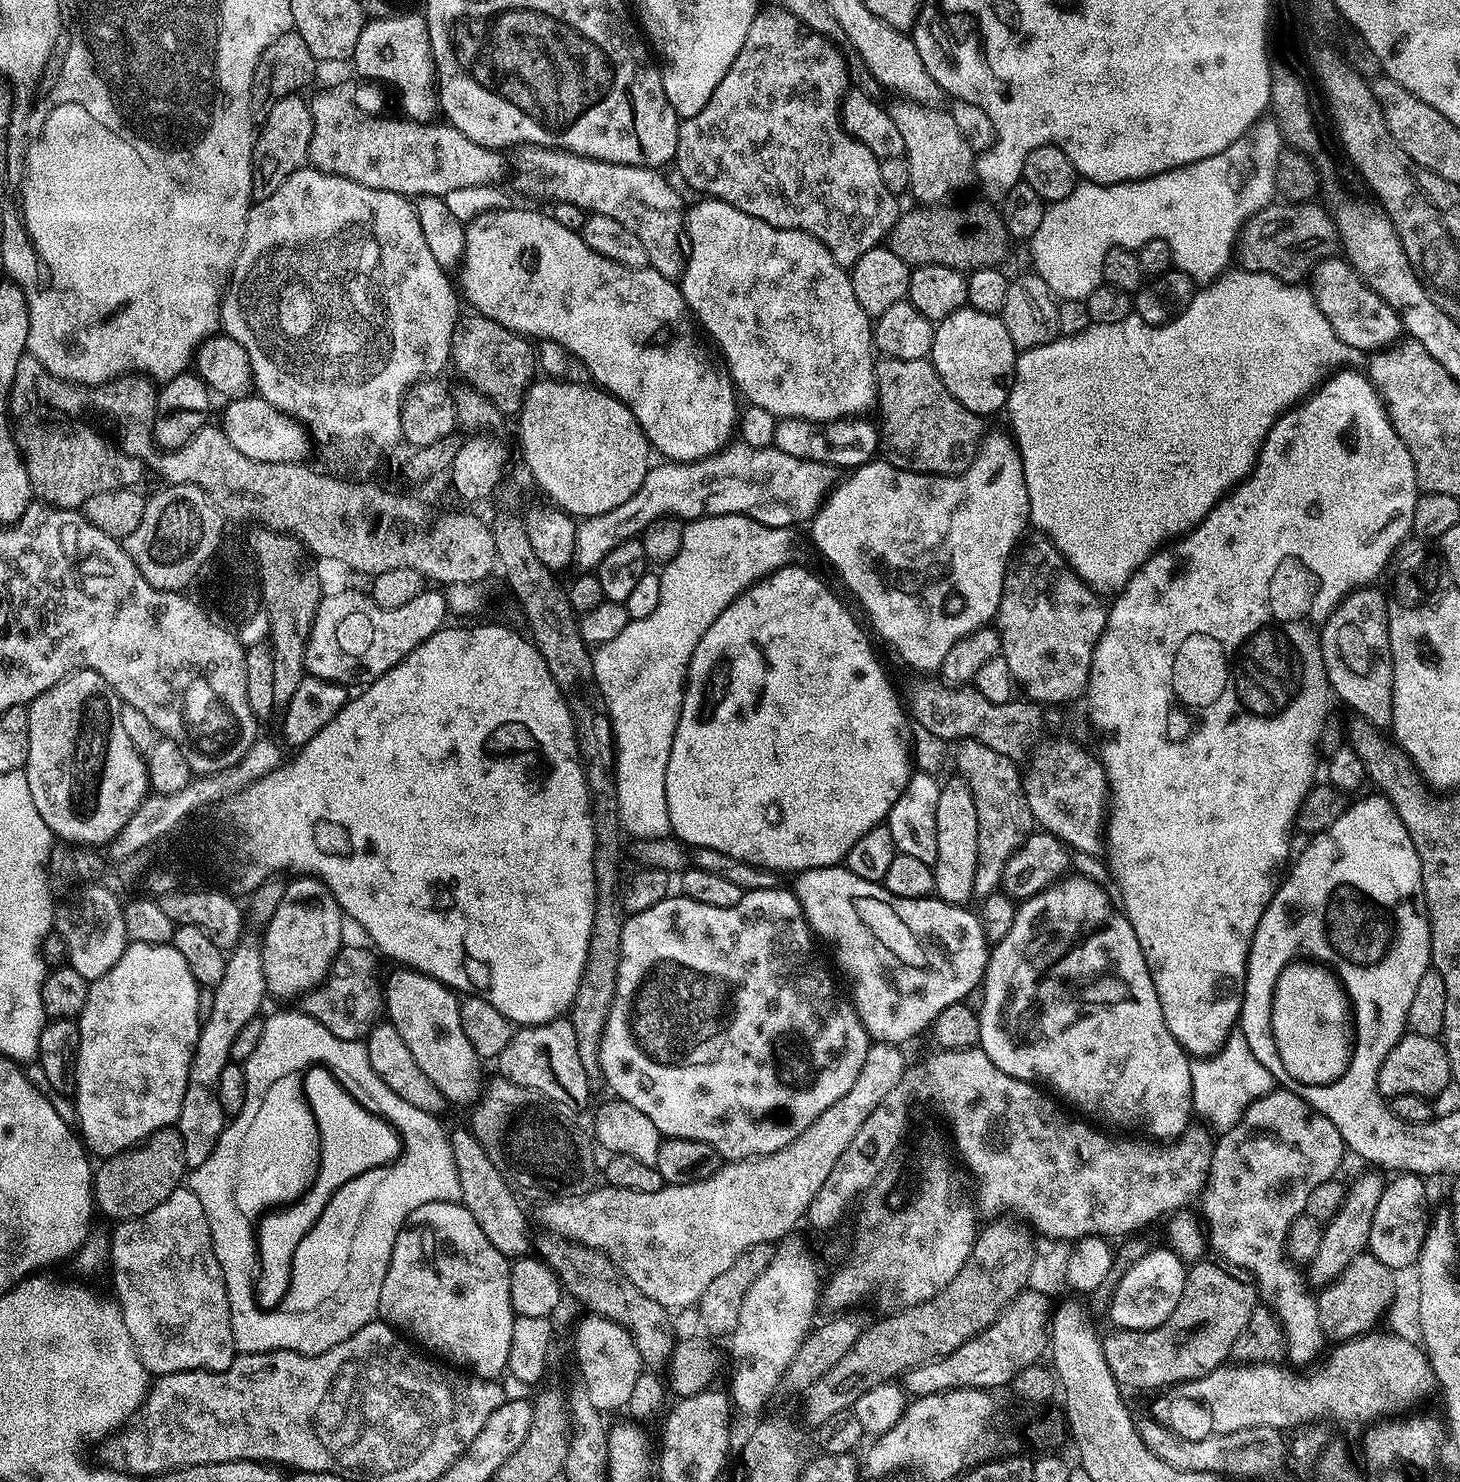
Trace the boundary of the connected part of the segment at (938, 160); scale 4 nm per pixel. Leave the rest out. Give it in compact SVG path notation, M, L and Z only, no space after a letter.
M896 98L898 100L894 101L893 104L889 103L887 105L888 113L890 118L894 118L894 126L898 126L898 132L902 134L902 140L904 142L904 156L908 162L908 169L910 170L910 196L913 196L913 201L919 202L924 206L936 206L944 200L948 195L951 194L955 188L964 188L968 183L973 183L974 180L974 153L972 147L966 142L966 138L962 138L962 130L958 130L958 125L954 122L951 111L945 110L944 112L940 109L940 106L933 106L930 104L920 104L917 100L911 100L909 98Z

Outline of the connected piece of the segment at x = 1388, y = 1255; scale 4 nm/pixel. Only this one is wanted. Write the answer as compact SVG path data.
M1396 1174L1385 1183L1382 1198L1378 1198L1378 1210L1374 1210L1374 1222L1370 1225L1367 1251L1382 1266L1393 1270L1411 1269L1426 1242L1430 1223L1428 1216L1428 1188L1423 1179L1411 1174Z

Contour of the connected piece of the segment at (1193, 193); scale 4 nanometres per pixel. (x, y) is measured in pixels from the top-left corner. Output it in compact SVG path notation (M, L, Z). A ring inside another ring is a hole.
M1261 118L1244 131L1242 138L1230 142L1226 150L1210 154L1210 158L1145 180L1127 180L1121 184L1077 183L1070 195L1045 207L1042 223L1030 238L1035 275L1040 276L1052 295L1060 300L1087 301L1089 294L1102 283L1104 255L1110 249L1135 250L1151 240L1164 240L1170 246L1173 265L1179 271L1197 282L1215 280L1233 263L1234 245L1244 221L1273 203L1277 195L1278 158L1285 148L1286 141L1275 120Z

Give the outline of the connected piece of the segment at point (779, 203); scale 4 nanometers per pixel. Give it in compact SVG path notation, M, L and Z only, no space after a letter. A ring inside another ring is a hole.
M773 6L765 10L757 11L754 22L750 22L750 31L746 33L746 42L742 42L742 50L738 50L738 58L730 62L730 70L726 70L726 78L718 82L714 94L710 94L710 102L694 114L694 118L680 120L678 130L678 142L674 165L680 171L680 176L696 192L704 192L705 197L721 200L754 218L762 218L762 222L770 222L770 226L779 228L800 228L809 232L814 238L818 238L834 254L834 262L841 264L843 268L851 269L853 264L866 254L866 250L877 247L887 237L889 230L894 226L897 216L900 215L901 205L896 205L897 193L886 190L882 182L882 170L880 169L880 157L875 156L861 140L844 128L841 119L841 109L844 97L849 91L848 64L844 56L839 52L837 45L828 37L818 34L813 28L804 25L794 13L787 8Z

